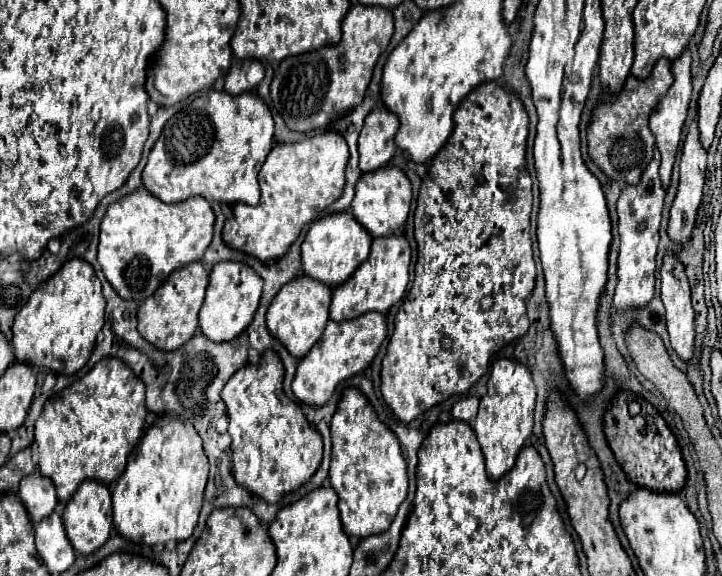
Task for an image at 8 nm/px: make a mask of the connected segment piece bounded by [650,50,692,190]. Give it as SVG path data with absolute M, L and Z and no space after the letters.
M686 50L682 58L672 62L672 74L674 74L674 84L670 86L668 94L658 102L658 106L650 114L650 130L656 138L656 148L662 154L662 164L660 164L660 178L662 178L662 188L666 190L670 184L670 174L672 166L678 154L680 138L682 138L682 126L688 118L688 104L690 104L690 94L692 94L692 84L690 84L690 52Z

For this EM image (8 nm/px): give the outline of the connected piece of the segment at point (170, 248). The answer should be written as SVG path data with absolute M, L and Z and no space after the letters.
M138 188L128 196L122 196L114 204L108 206L102 226L100 226L100 244L98 244L98 264L102 266L102 272L106 280L112 284L112 288L118 292L124 300L136 300L144 302L148 296L156 292L160 284L166 282L166 278L196 260L202 260L204 250L212 242L212 230L214 230L214 212L212 206L202 196L188 198L186 202L178 204L164 204L156 196L152 196L146 188Z

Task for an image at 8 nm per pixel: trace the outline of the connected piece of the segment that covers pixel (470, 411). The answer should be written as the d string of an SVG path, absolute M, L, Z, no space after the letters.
M468 396L468 398L458 400L454 404L454 408L452 408L452 416L456 420L462 420L462 422L472 424L474 418L476 418L476 412L478 412L478 402L480 402L478 396Z

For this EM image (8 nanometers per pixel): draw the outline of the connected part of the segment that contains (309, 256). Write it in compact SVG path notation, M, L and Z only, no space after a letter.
M350 212L328 214L310 226L306 240L302 242L304 274L308 274L310 278L316 278L332 288L340 286L368 258L370 244L372 244L370 234L366 234L366 230L362 230L362 226L358 226L358 220Z

